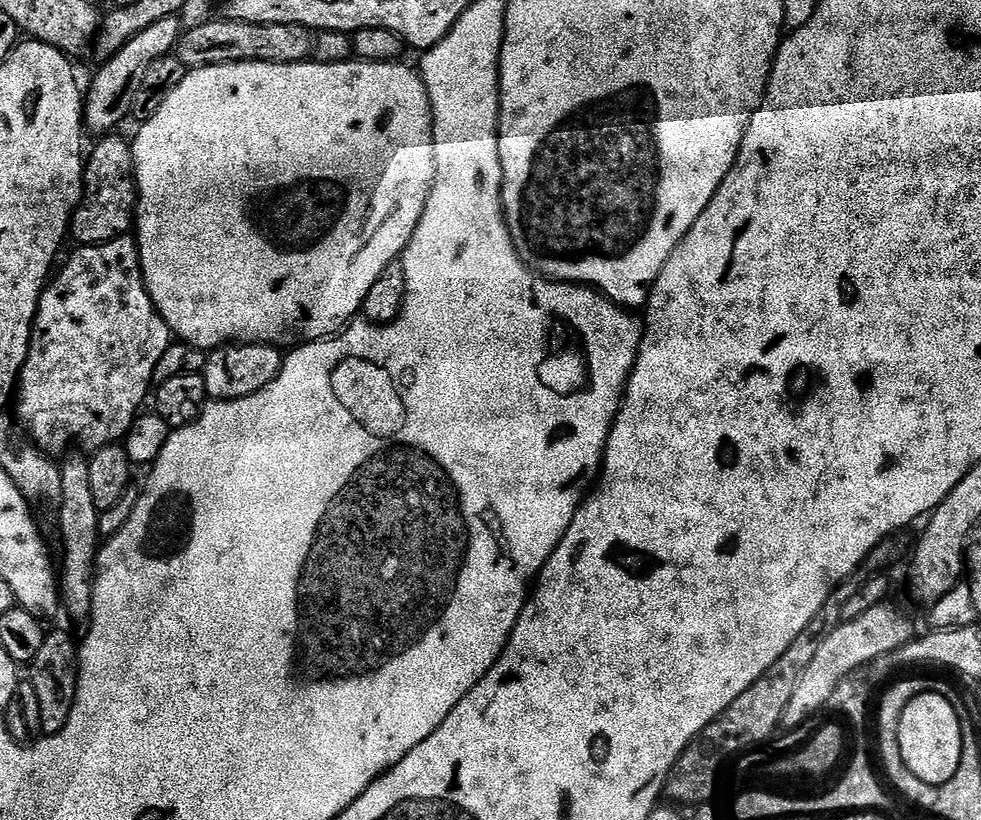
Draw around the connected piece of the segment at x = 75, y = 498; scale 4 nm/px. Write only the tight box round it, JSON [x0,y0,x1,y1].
[58,454,102,621]

